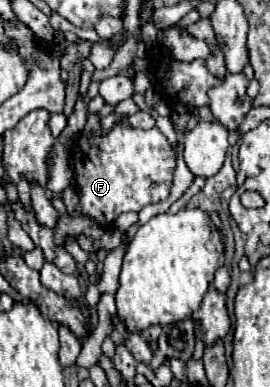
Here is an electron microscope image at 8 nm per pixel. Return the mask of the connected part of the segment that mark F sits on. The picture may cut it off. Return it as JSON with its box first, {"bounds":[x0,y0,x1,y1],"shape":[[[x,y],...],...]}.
{"bounds":[72,116,178,230],"shape":[[[90,116],[84,130],[90,130],[92,138],[80,136],[72,158],[82,212],[86,216],[96,220],[104,230],[110,230],[118,214],[130,210],[140,212],[146,204],[168,198],[178,148],[172,146],[156,126],[154,130],[132,130],[128,126],[114,124],[110,134],[102,136],[100,118]]]}

